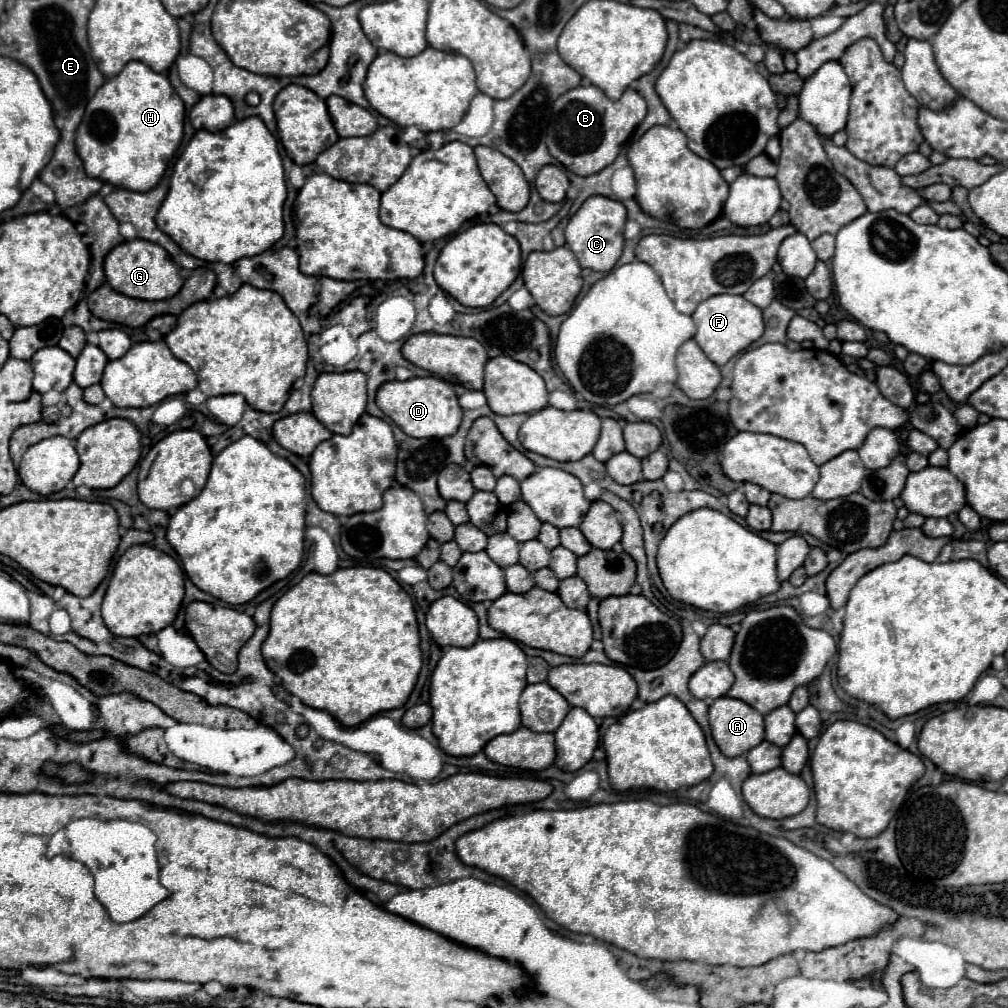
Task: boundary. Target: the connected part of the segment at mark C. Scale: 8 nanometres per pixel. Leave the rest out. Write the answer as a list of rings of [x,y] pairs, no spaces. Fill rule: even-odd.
[[[590,197],[582,203],[582,207],[572,215],[566,227],[566,245],[574,251],[578,263],[582,267],[608,273],[622,255],[624,247],[624,223],[626,223],[626,207],[620,201],[608,197]]]

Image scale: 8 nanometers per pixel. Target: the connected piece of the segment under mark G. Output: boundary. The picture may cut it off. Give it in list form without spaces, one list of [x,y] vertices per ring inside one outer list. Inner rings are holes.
[[[144,239],[124,241],[116,245],[104,259],[104,273],[106,273],[108,285],[114,291],[134,299],[146,299],[146,301],[170,299],[180,291],[184,283],[182,277],[178,275],[178,265],[170,259],[170,255],[156,243],[150,243]]]

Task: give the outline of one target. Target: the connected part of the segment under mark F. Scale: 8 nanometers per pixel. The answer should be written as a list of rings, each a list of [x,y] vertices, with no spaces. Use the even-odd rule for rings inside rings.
[[[714,295],[706,301],[702,301],[696,311],[692,313],[692,319],[698,327],[694,341],[700,345],[700,349],[706,353],[706,357],[716,363],[718,367],[730,361],[734,355],[742,353],[746,347],[762,337],[764,333],[764,319],[762,311],[746,301],[742,295]]]

